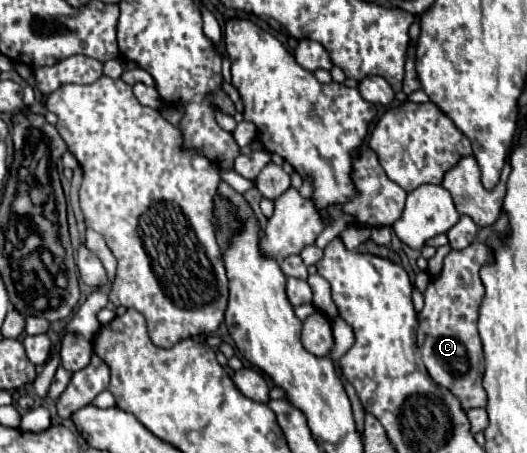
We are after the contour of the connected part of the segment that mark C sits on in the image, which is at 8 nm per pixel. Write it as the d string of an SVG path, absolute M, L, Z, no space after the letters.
M473 242L465 250L453 250L445 256L445 270L433 278L423 292L425 306L419 314L417 346L431 378L453 392L463 410L485 408L487 394L481 384L483 380L483 348L477 334L477 310L483 298L483 286L479 268L485 262L493 262L491 248L483 242Z

